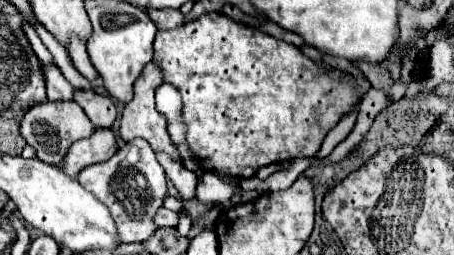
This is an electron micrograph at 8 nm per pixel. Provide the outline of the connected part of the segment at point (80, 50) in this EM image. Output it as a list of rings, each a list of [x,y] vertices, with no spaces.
[[[73,37],[69,49],[71,49],[71,61],[73,61],[75,69],[77,69],[83,77],[87,77],[87,79],[95,79],[95,77],[97,77],[97,71],[95,71],[95,67],[93,67],[91,61],[89,61],[89,55],[87,55],[85,45],[83,45],[79,39]]]

